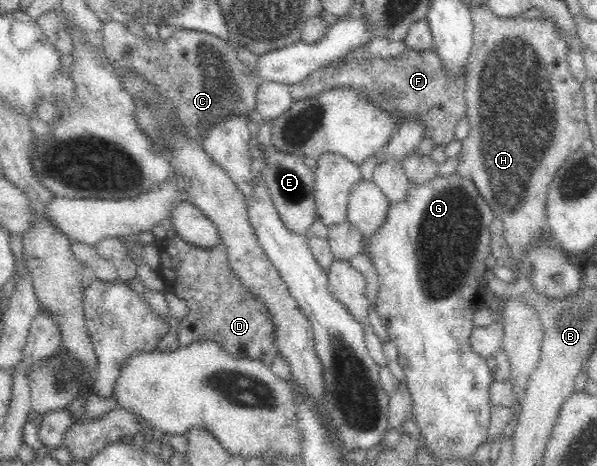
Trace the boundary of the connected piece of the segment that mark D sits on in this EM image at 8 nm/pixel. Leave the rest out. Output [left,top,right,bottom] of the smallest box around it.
[158,234,278,366]

